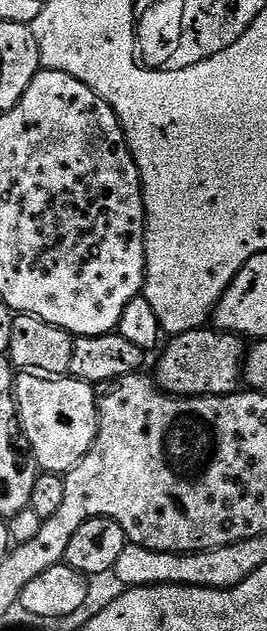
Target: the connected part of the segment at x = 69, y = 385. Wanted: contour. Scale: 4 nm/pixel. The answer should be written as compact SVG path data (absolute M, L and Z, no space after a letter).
M40 374L16 377L17 419L41 472L69 472L91 450L97 437L97 401L94 385L86 380L50 378Z

